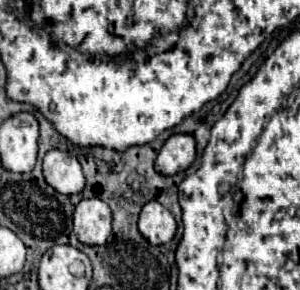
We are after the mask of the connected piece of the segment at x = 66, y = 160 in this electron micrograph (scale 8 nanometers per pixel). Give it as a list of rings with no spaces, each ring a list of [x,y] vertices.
[[[51,149],[43,157],[43,175],[45,181],[59,193],[73,195],[81,193],[85,187],[85,175],[77,161],[77,157],[69,155],[67,151]]]

